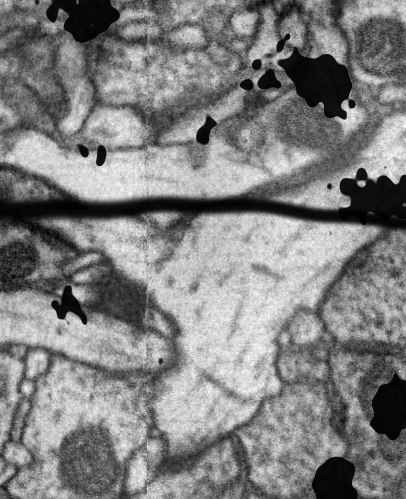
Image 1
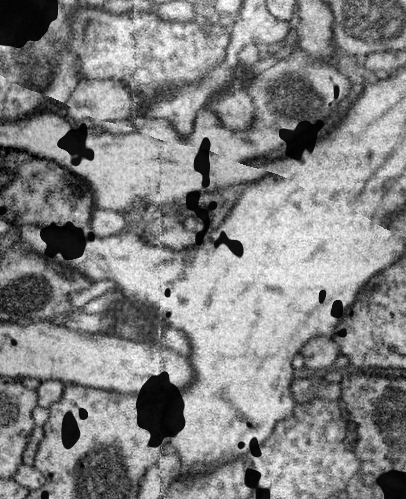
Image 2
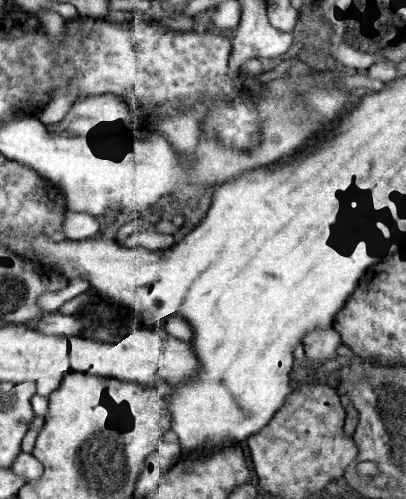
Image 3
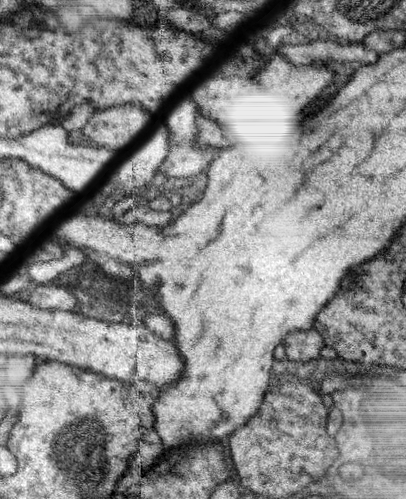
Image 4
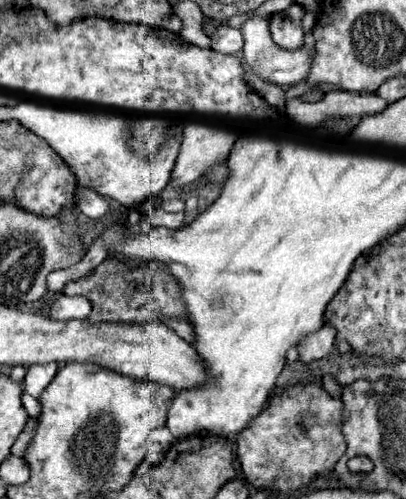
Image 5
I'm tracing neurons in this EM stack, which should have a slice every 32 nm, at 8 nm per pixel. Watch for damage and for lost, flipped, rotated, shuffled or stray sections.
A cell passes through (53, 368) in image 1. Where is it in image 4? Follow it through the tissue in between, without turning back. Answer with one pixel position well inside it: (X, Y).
(74, 436)

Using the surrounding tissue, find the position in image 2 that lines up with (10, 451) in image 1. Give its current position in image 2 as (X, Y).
(23, 472)

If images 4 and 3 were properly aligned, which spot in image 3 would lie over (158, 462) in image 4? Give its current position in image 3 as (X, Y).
(176, 461)

